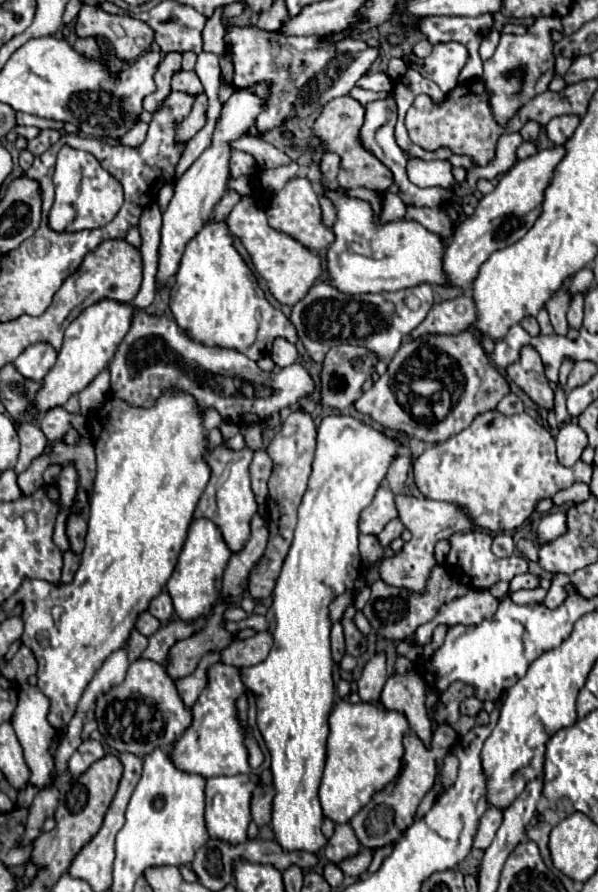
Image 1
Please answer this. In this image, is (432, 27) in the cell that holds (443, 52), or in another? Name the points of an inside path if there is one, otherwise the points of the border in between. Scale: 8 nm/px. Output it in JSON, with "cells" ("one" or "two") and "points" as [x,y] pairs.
{"cells":"two","points":[[433,46],[438,43],[456,40],[468,48],[469,60],[460,73],[459,82]]}

